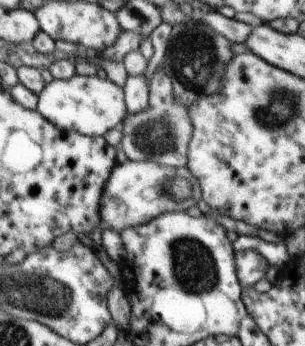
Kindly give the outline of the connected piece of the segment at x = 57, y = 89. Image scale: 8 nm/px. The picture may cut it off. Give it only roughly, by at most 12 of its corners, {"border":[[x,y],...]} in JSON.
{"border":[[78,73],[54,79],[37,110],[88,136],[122,128],[125,87]]}

